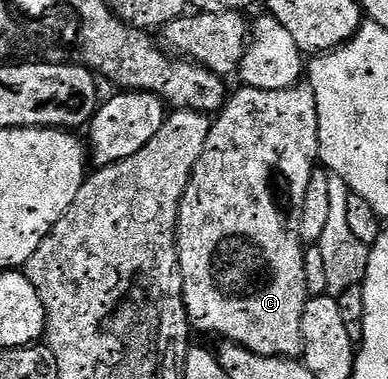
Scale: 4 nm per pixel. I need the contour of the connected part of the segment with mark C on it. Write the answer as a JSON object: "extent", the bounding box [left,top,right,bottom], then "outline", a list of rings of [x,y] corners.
{"extent":[177,83,319,358],"outline":[[[298,83],[291,89],[279,91],[263,91],[248,87],[238,88],[238,93],[228,98],[221,112],[212,118],[207,135],[207,143],[203,147],[203,155],[199,155],[199,163],[195,163],[193,174],[189,177],[187,191],[181,200],[177,216],[177,266],[181,269],[183,279],[183,299],[185,310],[189,316],[189,324],[201,333],[214,333],[222,342],[233,341],[242,345],[247,351],[258,353],[264,357],[296,358],[302,352],[301,328],[303,327],[303,311],[307,294],[303,279],[303,263],[305,249],[299,235],[299,223],[303,211],[303,195],[307,195],[305,181],[311,183],[313,170],[319,165],[319,115],[315,103],[315,91],[308,83]]]}

